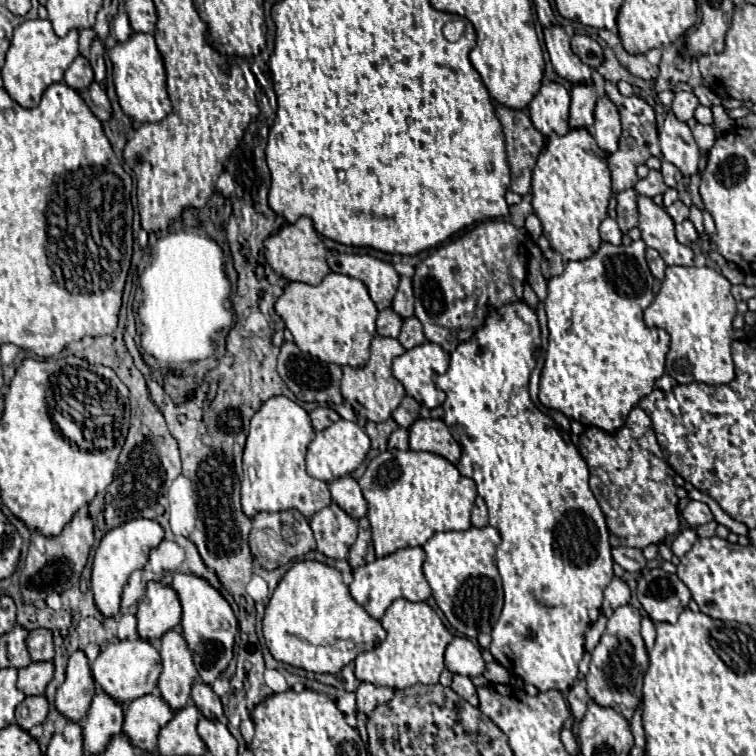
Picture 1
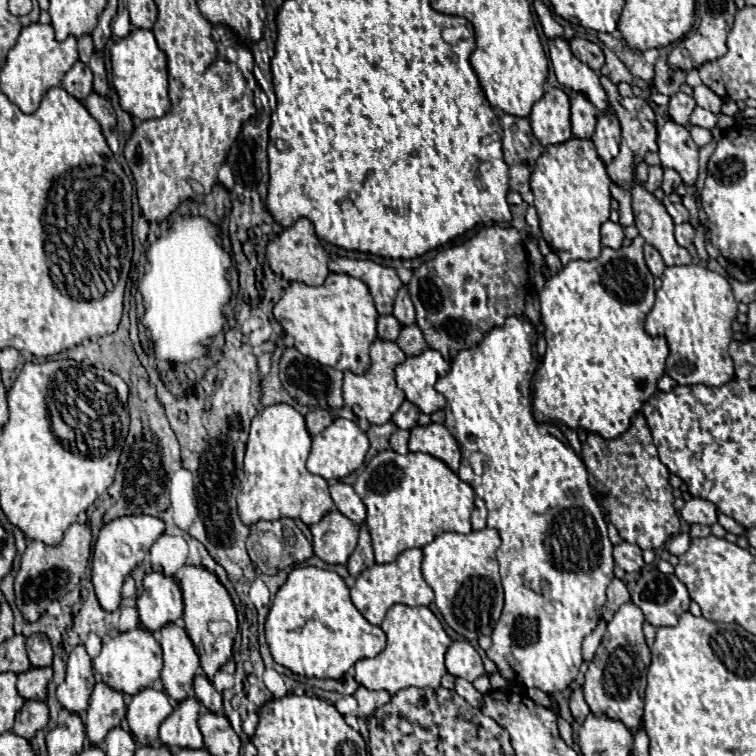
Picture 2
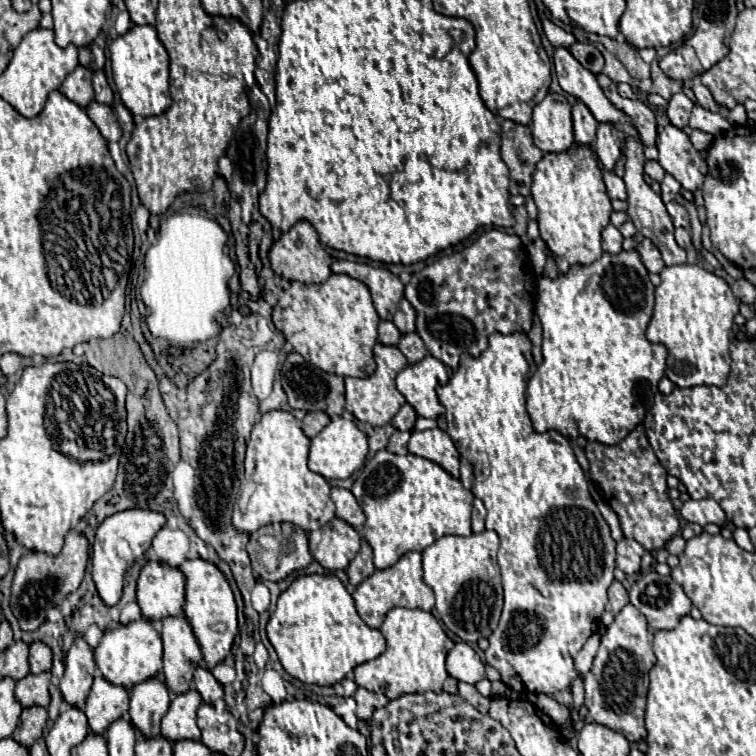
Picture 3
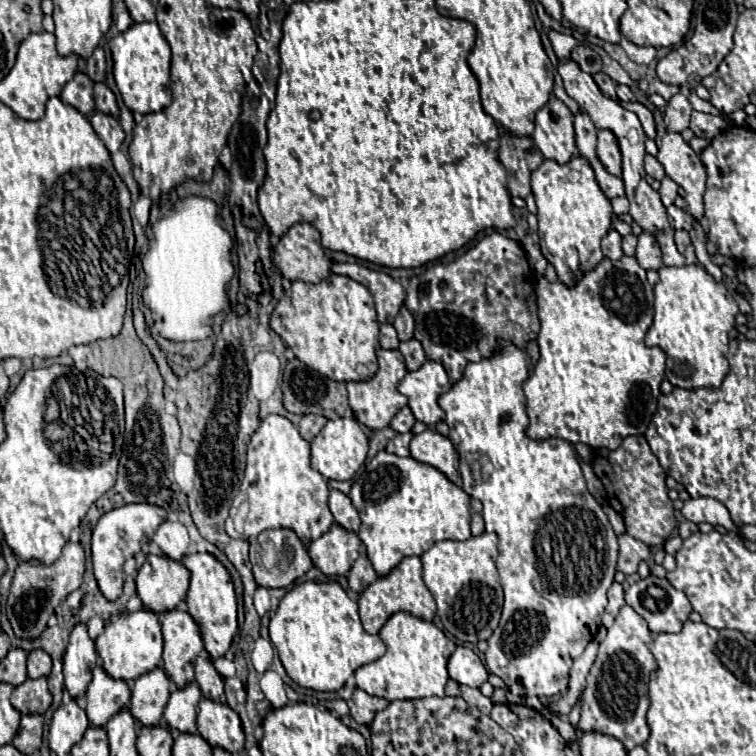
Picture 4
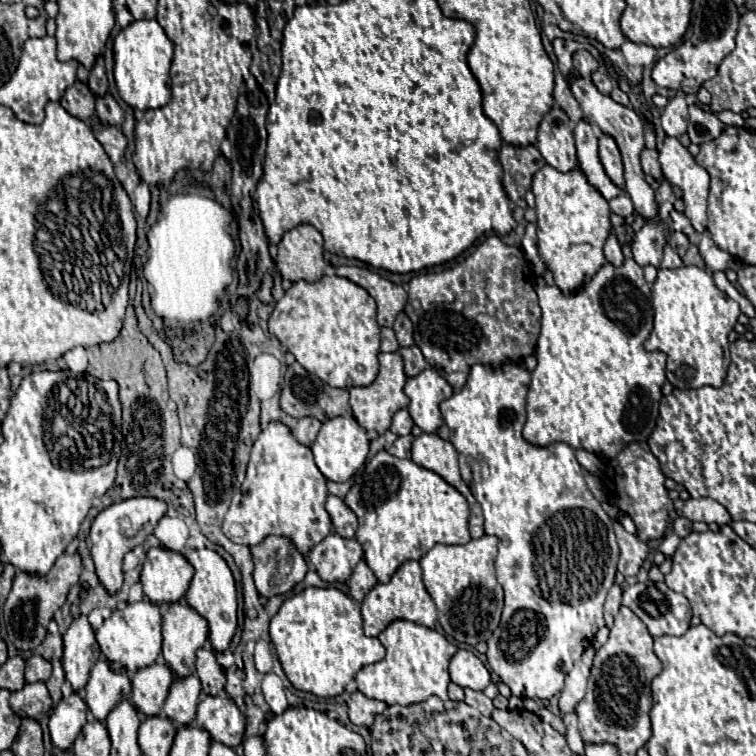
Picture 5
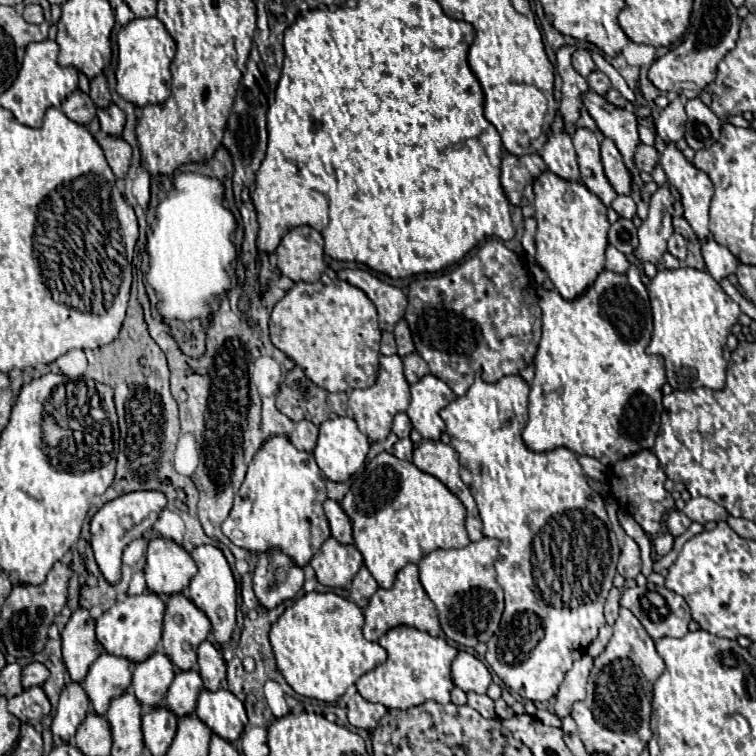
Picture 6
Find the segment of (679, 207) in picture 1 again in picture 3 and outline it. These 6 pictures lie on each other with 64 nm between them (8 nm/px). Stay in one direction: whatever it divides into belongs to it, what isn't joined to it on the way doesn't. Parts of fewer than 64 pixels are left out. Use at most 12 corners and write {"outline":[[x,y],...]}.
{"outline":[[672,201],[666,209],[675,228],[690,228],[688,212]]}

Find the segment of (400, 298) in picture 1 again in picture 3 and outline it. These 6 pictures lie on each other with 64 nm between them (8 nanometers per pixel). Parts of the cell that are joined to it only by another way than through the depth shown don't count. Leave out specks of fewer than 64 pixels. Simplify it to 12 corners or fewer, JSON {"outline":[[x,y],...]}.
{"outline":[[406,298],[398,302],[394,324],[402,334],[414,332],[416,312]]}

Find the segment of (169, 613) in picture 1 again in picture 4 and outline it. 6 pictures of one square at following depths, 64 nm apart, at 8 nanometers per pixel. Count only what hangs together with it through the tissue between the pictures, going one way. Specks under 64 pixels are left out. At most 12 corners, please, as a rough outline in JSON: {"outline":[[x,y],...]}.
{"outline":[[150,554],[136,576],[142,606],[178,608],[190,572]]}

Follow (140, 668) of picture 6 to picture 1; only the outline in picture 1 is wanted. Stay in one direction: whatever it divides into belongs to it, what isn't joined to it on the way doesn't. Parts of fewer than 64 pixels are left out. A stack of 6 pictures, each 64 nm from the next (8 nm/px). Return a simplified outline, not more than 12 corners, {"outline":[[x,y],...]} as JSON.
{"outline":[[148,694],[128,704],[122,734],[156,752],[170,706]]}

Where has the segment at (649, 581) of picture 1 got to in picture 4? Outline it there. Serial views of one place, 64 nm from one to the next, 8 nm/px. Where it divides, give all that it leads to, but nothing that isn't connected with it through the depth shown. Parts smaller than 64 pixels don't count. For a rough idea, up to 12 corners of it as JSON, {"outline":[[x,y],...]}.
{"outline":[[652,574],[626,604],[652,632],[680,632],[692,612],[684,592]]}

